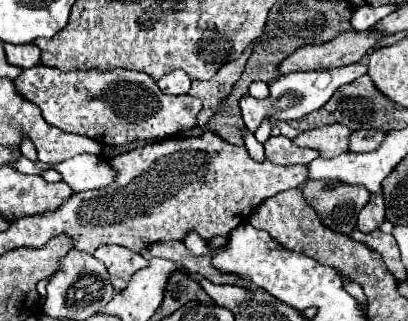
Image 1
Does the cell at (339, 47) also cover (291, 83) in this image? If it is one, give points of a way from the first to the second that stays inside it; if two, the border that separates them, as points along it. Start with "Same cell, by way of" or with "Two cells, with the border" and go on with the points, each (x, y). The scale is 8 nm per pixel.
Two cells, with the border (279, 77), (284, 77), (286, 74), (293, 74), (297, 71), (341, 68), (363, 61)

